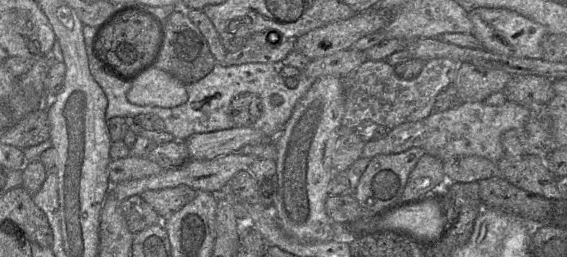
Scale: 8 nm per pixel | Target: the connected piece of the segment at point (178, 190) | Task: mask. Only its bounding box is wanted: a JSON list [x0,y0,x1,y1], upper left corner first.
[140,185,197,220]

